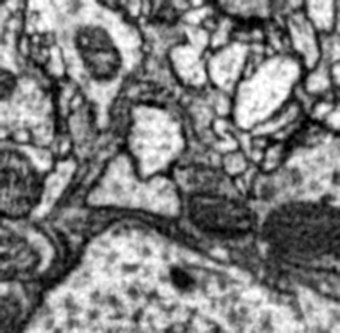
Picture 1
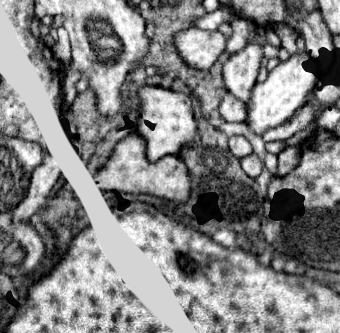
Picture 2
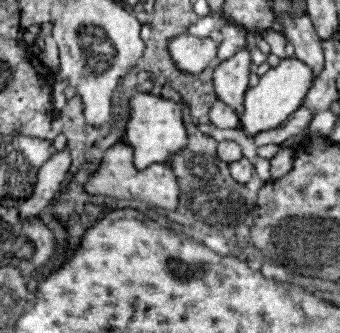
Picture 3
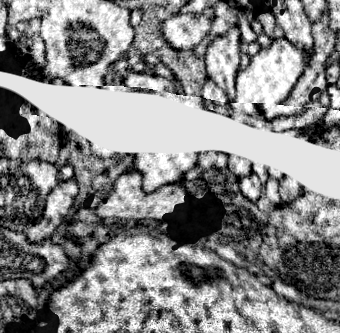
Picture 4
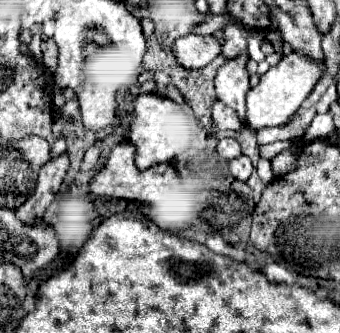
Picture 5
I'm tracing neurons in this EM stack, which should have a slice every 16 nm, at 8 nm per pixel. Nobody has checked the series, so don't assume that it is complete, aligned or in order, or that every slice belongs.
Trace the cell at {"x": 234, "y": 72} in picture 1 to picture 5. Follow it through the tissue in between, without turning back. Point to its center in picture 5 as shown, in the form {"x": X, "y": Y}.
{"x": 232, "y": 80}

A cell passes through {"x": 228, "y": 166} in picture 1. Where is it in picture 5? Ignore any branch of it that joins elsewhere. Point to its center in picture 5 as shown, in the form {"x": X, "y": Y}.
{"x": 229, "y": 149}

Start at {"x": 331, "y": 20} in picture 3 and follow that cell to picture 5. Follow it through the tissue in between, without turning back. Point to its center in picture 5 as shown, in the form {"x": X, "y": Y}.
{"x": 322, "y": 7}

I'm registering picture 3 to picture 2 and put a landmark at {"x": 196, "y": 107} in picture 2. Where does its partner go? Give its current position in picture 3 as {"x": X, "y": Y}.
{"x": 184, "y": 114}

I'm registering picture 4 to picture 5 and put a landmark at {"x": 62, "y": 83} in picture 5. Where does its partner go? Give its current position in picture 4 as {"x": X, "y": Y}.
{"x": 50, "y": 75}

